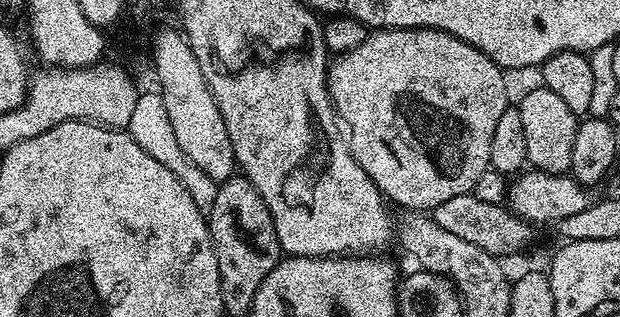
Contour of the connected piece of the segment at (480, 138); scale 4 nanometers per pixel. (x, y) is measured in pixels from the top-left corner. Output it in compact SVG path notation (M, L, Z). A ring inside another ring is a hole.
M376 29L367 32L366 37L355 49L337 54L329 62L326 70L326 89L330 92L334 112L348 134L351 155L356 159L356 163L360 163L360 167L364 167L368 179L376 183L383 198L390 203L395 201L396 204L402 205L398 207L406 211L433 211L436 207L440 207L440 203L456 199L456 195L471 192L476 179L480 179L480 175L484 175L484 171L490 168L492 134L496 131L497 120L500 119L500 115L504 115L508 107L506 81L502 76L504 76L502 66L491 57L439 29Z

